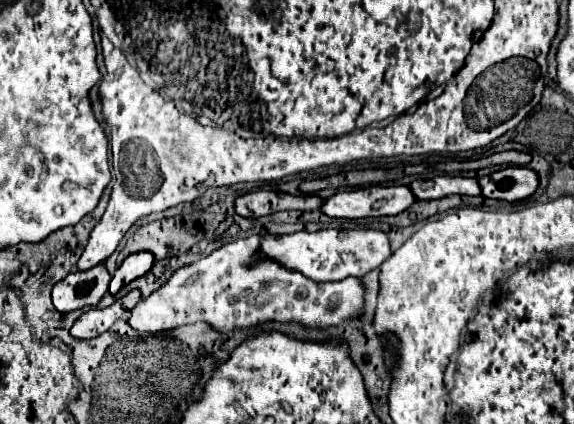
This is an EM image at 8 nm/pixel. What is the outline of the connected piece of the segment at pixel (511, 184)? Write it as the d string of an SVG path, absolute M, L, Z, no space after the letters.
M506 167L488 177L480 177L478 181L484 197L504 201L528 199L540 185L538 173L528 167Z

